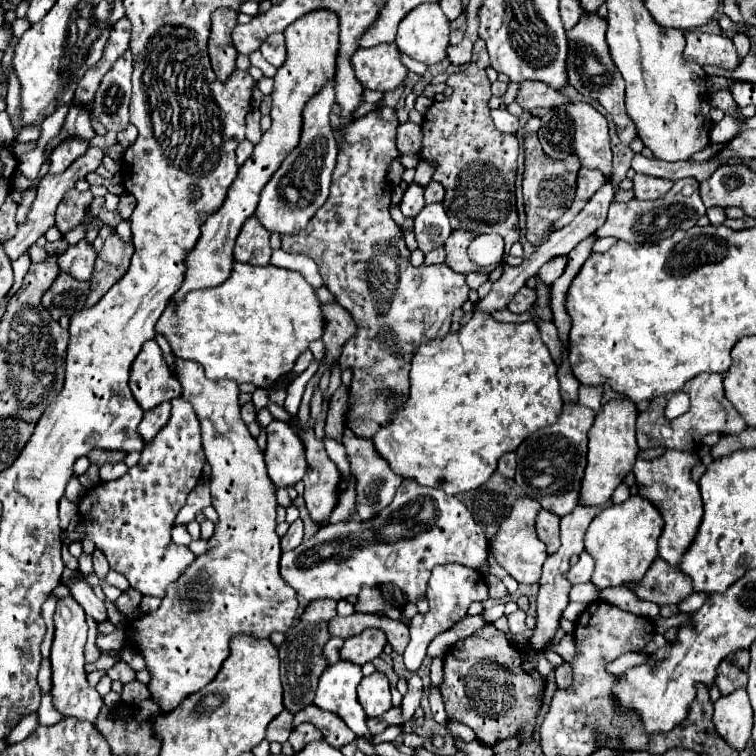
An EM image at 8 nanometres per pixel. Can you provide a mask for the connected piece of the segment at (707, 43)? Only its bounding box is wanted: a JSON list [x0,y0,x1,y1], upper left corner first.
[685,33,741,69]

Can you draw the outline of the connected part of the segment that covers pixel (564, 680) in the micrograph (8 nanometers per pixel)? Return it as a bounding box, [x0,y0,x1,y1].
[555,663,571,689]

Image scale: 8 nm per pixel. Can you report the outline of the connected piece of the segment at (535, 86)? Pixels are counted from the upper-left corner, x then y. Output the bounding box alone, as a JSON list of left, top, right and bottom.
[517,81,569,111]

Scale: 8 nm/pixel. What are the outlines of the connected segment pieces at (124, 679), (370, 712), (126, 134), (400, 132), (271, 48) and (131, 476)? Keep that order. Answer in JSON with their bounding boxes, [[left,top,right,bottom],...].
[[107,661,135,683],[357,671,391,717],[117,125,137,149],[397,121,421,157],[259,33,285,67],[79,397,205,597]]

